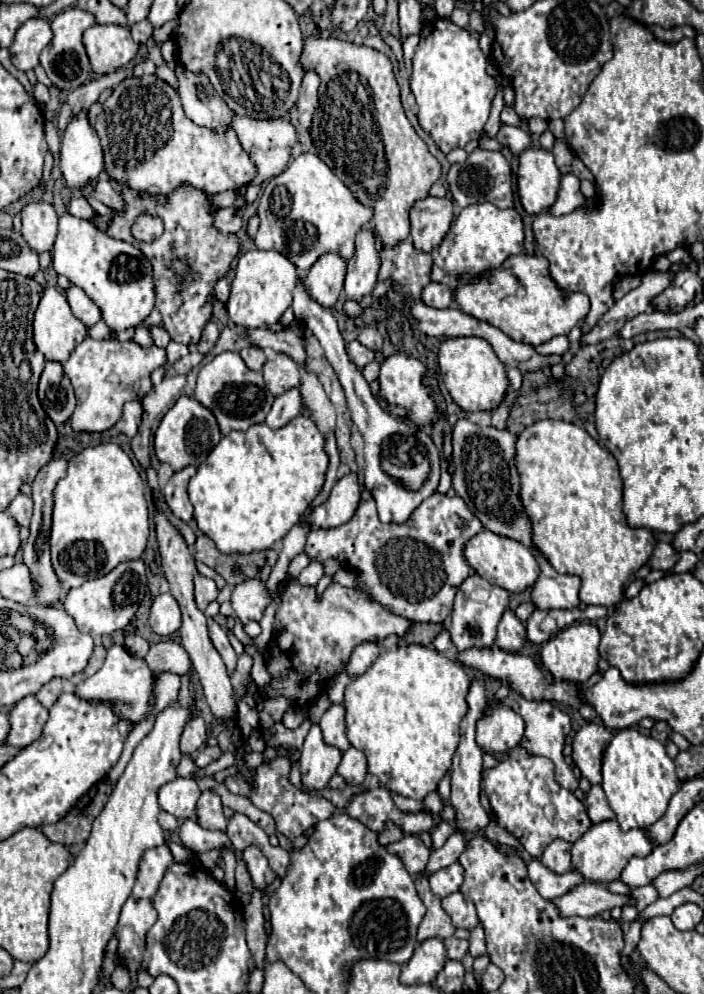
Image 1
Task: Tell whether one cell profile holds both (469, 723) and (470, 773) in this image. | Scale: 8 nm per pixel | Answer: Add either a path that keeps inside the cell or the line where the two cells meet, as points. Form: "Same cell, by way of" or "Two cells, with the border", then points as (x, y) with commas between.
Same cell, by way of (467, 748), (465, 765)

